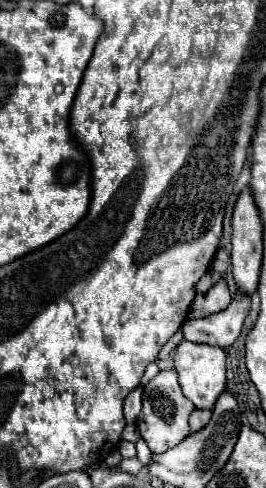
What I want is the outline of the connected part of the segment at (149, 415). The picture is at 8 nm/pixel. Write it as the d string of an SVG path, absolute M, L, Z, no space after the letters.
M174 368L160 370L146 386L142 394L142 412L136 420L136 430L150 446L152 454L162 454L164 450L170 450L172 446L178 446L188 434L188 416L194 410L194 404L182 394L178 384L178 374Z

